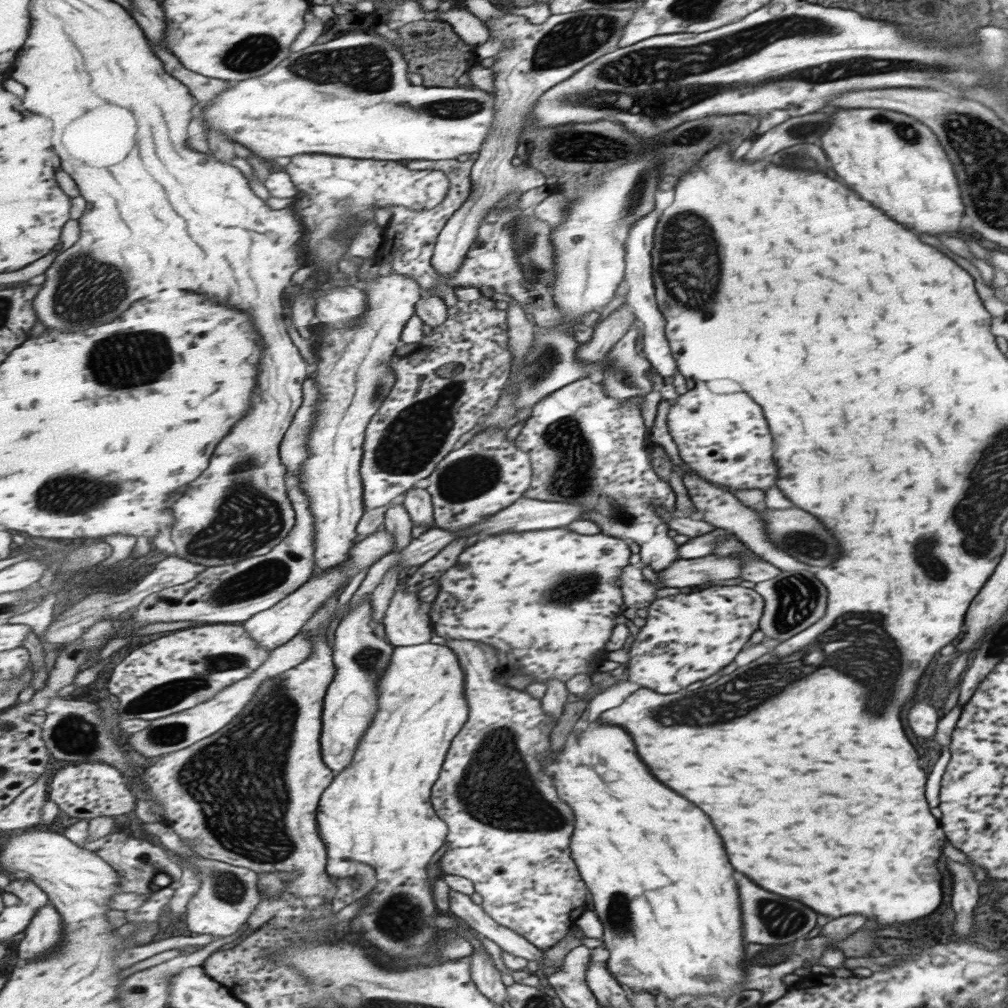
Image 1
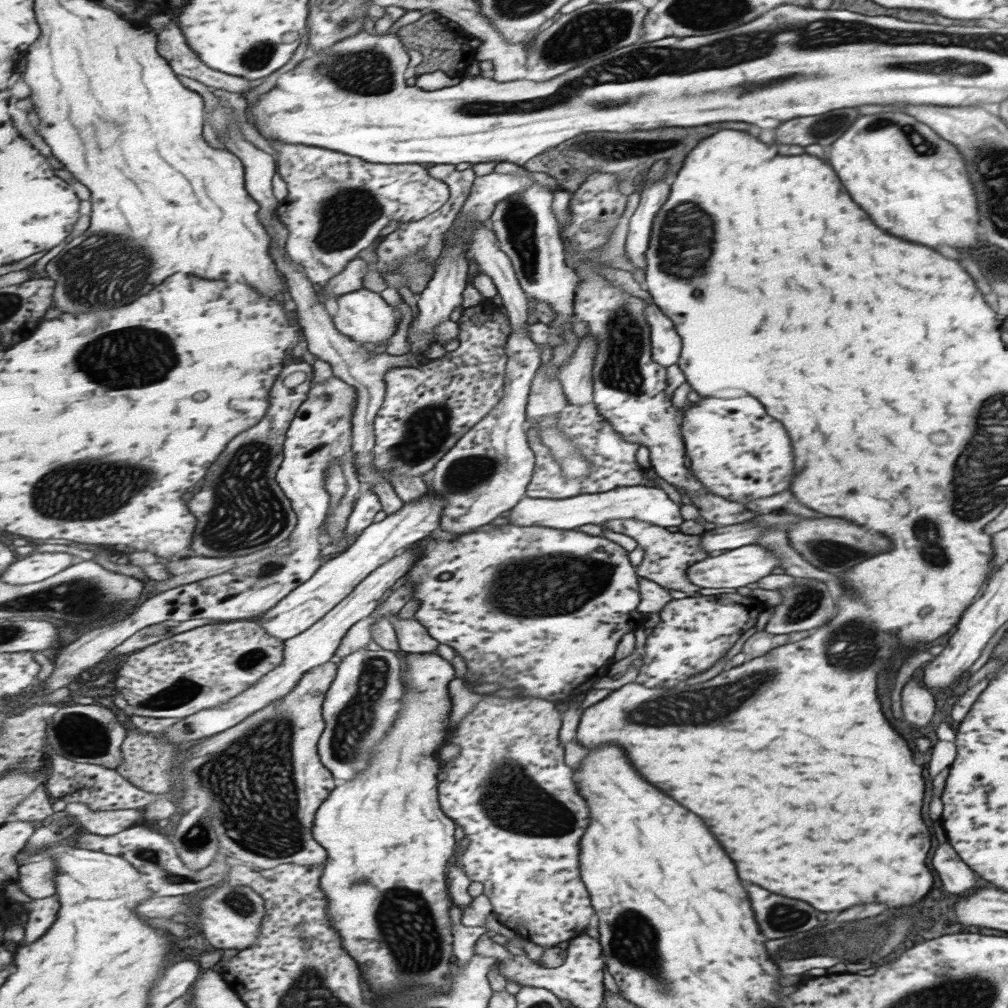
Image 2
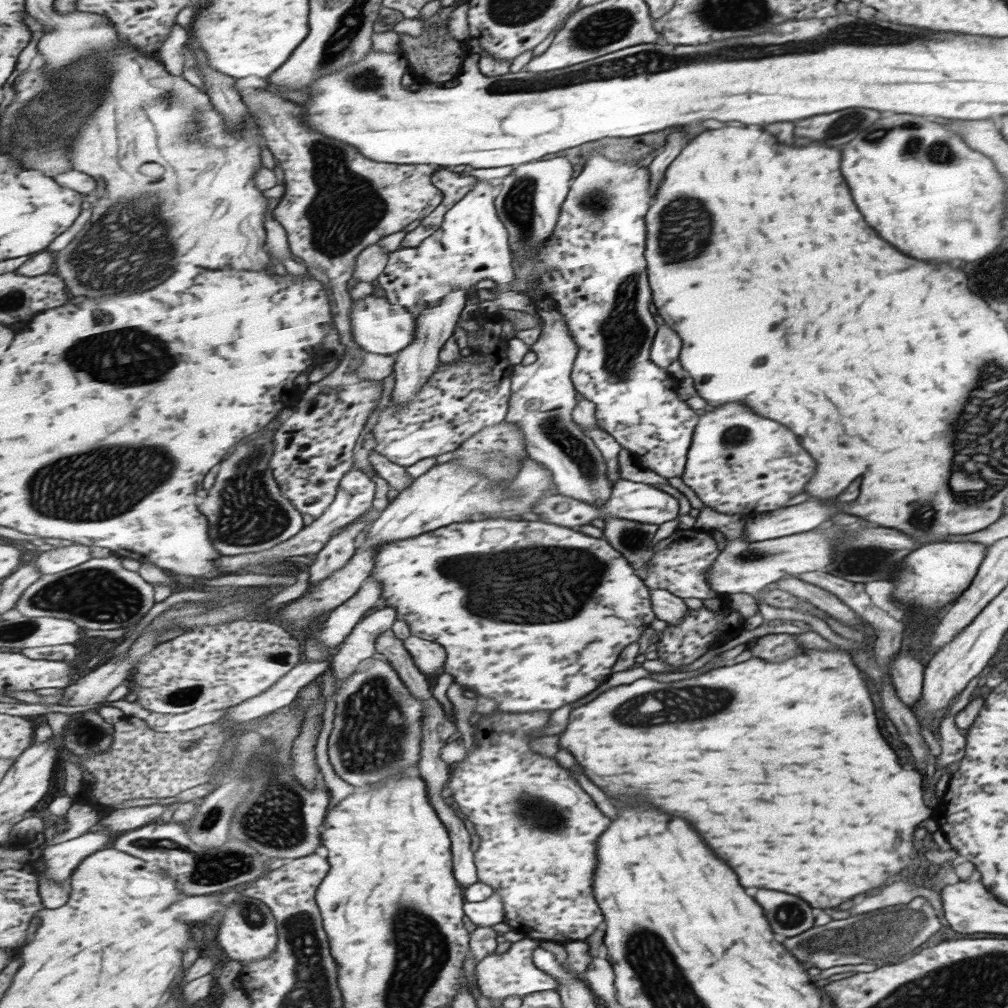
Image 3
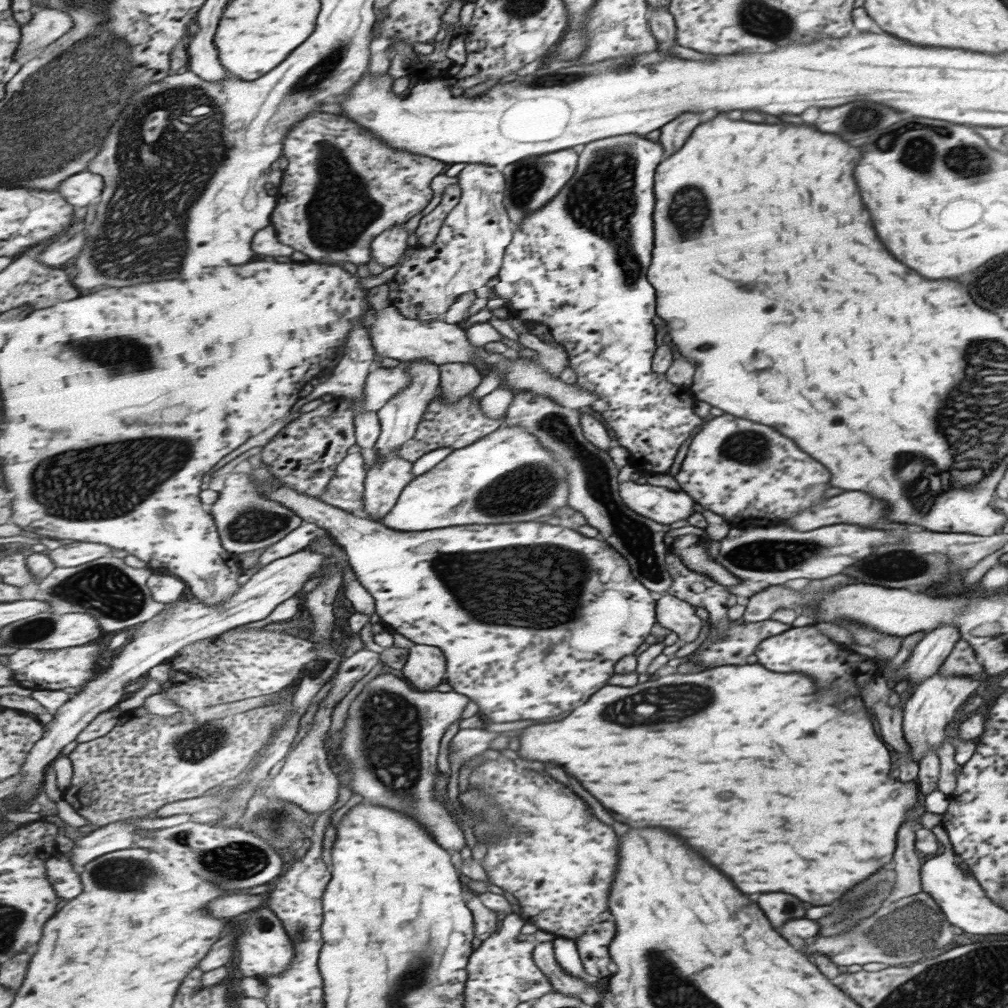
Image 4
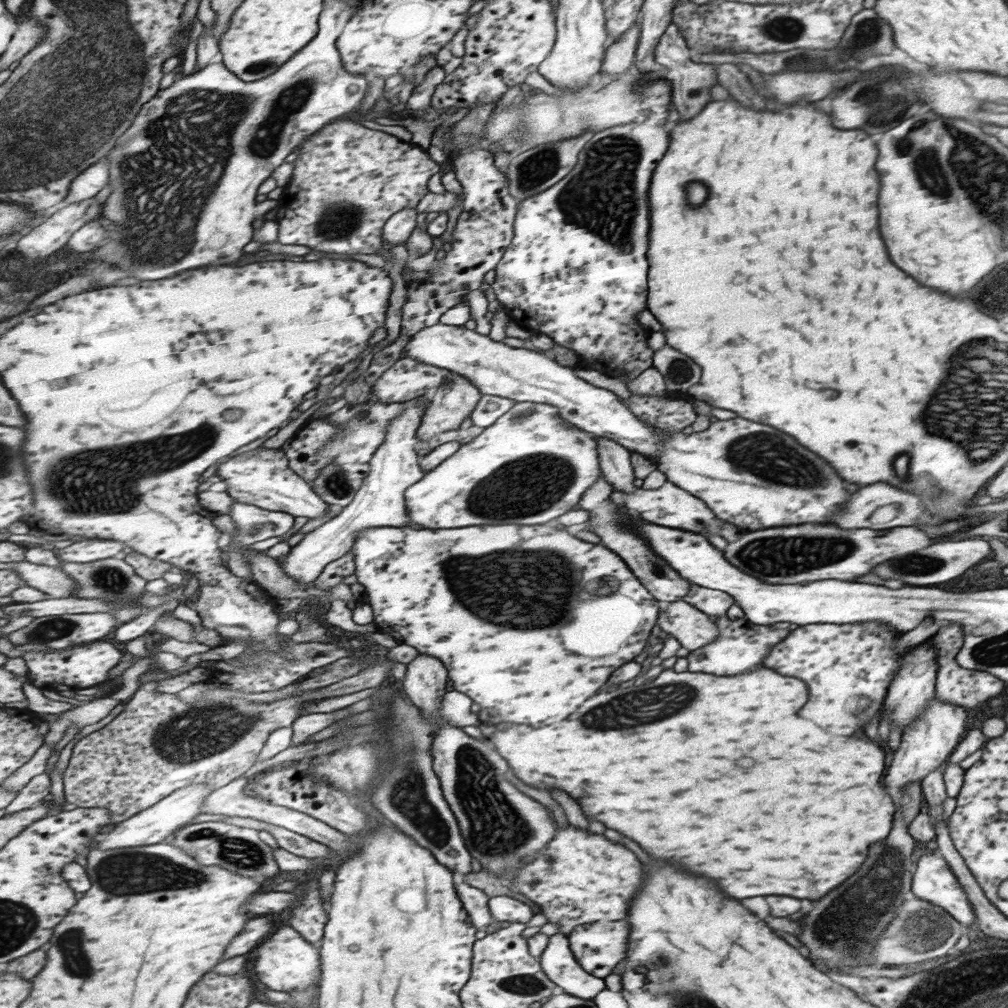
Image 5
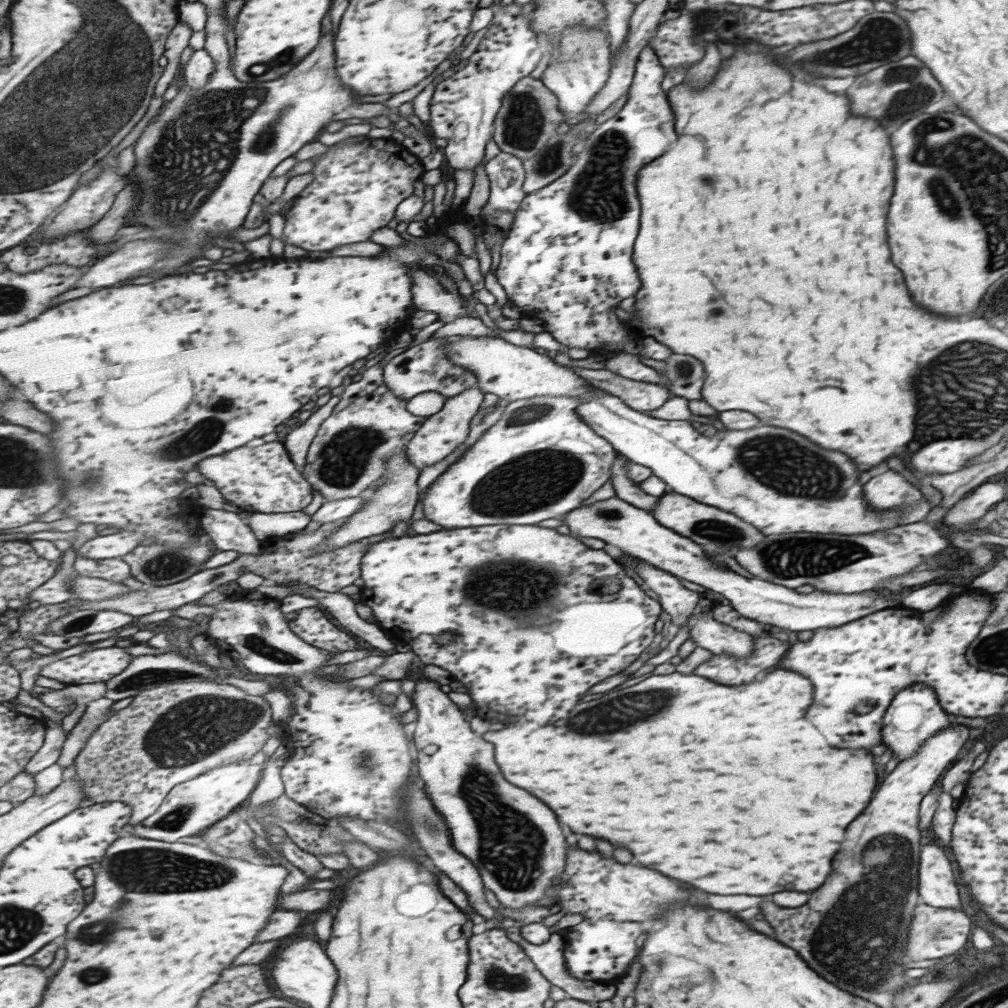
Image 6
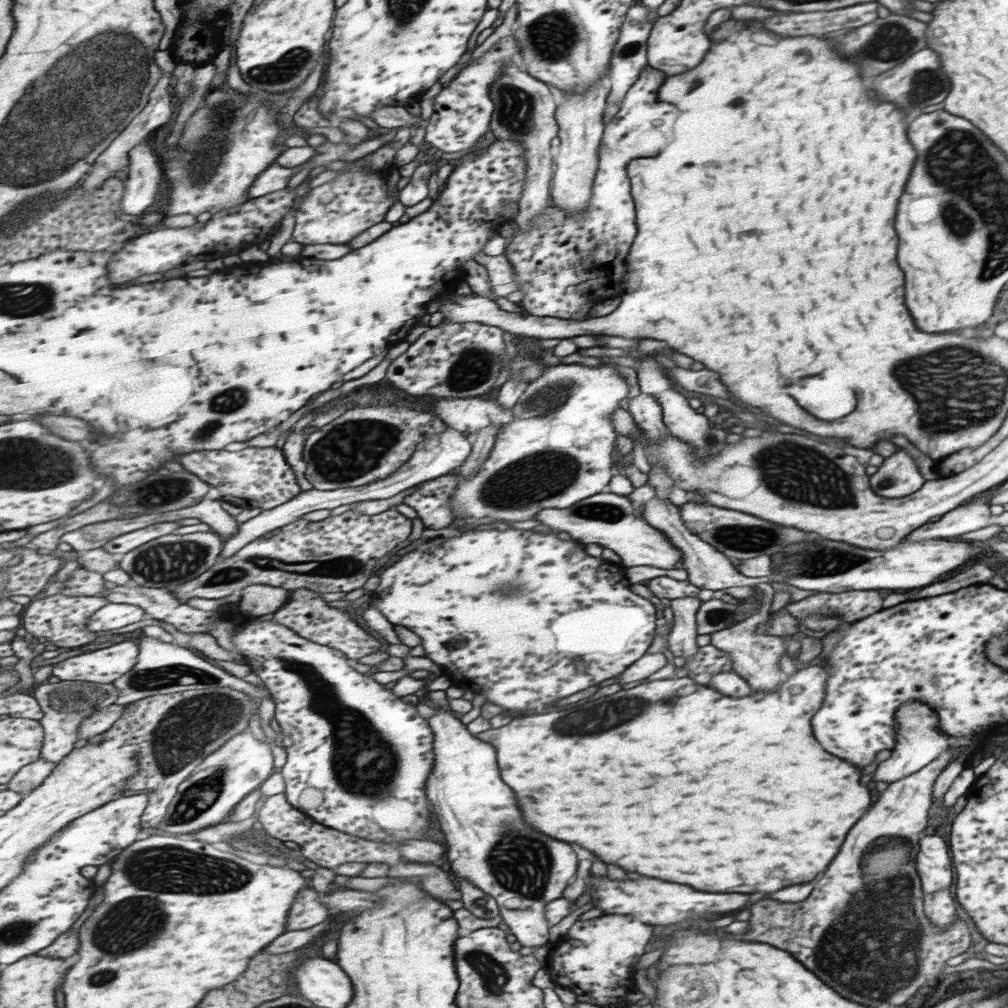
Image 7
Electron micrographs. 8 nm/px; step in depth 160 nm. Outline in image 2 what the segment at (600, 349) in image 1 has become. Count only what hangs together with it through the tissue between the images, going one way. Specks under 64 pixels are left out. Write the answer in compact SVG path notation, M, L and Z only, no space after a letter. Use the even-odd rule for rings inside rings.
M592 334L583 337L581 346L575 351L574 356L562 367L559 378L562 380L565 394L570 402L578 403L579 406L585 406L594 402L594 364L595 364L595 347L596 340Z

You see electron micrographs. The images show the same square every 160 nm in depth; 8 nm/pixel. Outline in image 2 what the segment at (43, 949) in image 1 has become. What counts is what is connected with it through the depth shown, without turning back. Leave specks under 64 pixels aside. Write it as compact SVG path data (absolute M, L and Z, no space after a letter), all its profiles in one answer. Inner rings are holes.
M55 894L51 898L33 899L30 903L25 903L25 909L27 910L27 908L31 910L31 914L29 914L29 922L27 922L25 944L33 944L41 936L45 936L47 930L57 920L61 902L59 902L59 896Z

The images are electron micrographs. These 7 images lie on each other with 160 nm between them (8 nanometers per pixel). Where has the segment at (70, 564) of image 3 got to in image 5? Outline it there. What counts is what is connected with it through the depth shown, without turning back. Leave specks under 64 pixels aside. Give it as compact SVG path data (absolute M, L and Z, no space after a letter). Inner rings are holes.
M83 539L57 551L57 555L64 563L88 563L111 557L121 557L124 544L115 540Z

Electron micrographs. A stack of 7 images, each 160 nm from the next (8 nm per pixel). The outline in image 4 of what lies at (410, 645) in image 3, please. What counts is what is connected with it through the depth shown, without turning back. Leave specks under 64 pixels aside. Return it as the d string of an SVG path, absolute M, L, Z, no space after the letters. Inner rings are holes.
M416 644L402 674L417 691L429 692L447 682L447 667L446 654L439 647Z

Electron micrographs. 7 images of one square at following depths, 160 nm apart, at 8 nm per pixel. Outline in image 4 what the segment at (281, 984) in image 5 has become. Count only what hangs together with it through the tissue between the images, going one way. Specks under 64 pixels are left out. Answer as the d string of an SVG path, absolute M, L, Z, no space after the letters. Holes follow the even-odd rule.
M267 905L252 910L249 919L245 920L238 933L236 950L239 956L238 968L243 976L252 976L259 979L277 976L290 969L294 964L296 950L293 939L287 932L282 919Z

